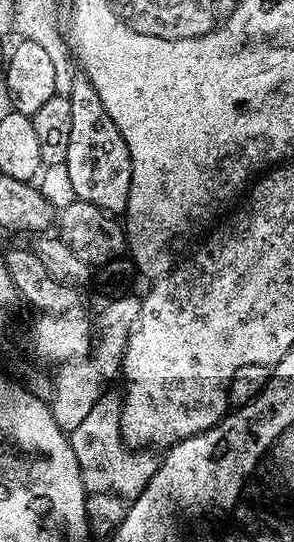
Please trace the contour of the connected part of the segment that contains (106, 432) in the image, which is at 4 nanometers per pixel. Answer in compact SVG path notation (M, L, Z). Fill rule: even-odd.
M104 391L102 398L94 402L90 415L79 426L74 426L70 439L85 493L118 494L131 502L140 497L150 478L154 478L158 460L151 456L151 451L131 448L122 438L122 396L114 391Z

